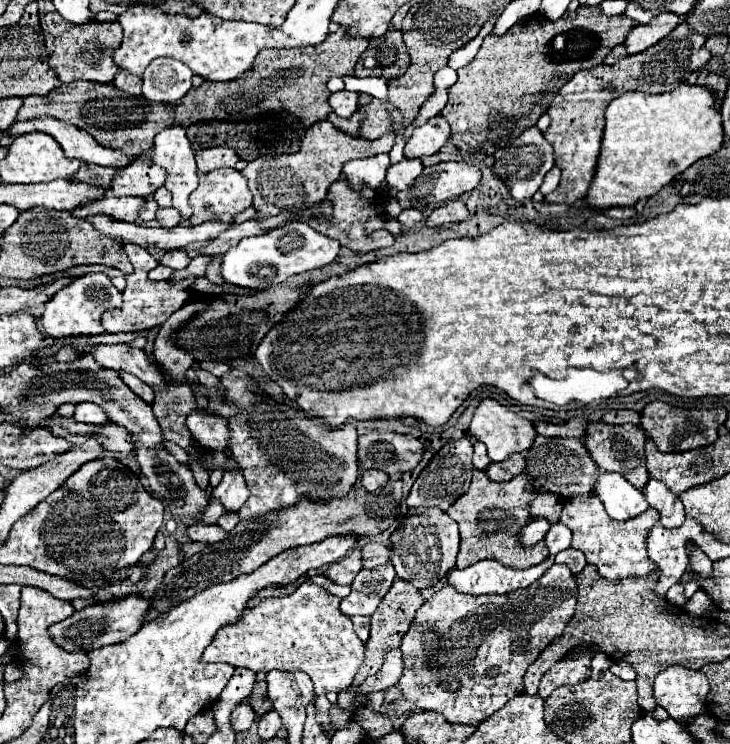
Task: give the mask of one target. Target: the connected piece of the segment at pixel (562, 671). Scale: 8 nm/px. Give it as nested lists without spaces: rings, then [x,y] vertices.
[[[586,656],[564,658],[562,662],[556,662],[552,666],[552,670],[548,670],[542,676],[540,686],[538,686],[538,696],[548,698],[550,692],[560,686],[570,686],[570,684],[578,684],[578,682],[586,680],[588,668],[590,668],[590,658],[586,658]]]

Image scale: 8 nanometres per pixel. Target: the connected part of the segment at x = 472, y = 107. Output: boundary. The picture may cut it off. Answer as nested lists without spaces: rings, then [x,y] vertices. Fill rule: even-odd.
[[[578,6],[556,22],[546,20],[536,12],[518,20],[504,36],[486,36],[476,58],[458,70],[458,82],[448,88],[448,104],[440,112],[452,128],[452,144],[460,150],[480,152],[486,156],[508,146],[546,112],[550,94],[558,92],[578,70],[602,64],[606,54],[616,44],[624,42],[632,26],[634,22],[626,16],[604,16],[598,6]]]

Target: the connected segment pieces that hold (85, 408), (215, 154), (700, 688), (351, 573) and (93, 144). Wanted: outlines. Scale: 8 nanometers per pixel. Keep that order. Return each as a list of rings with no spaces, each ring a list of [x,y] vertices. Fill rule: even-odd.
[[[90,402],[76,404],[72,418],[76,422],[88,422],[88,424],[104,424],[104,422],[108,422],[104,410],[98,404],[90,404]]]
[[[224,146],[206,148],[206,150],[196,152],[196,166],[198,166],[200,174],[216,170],[216,168],[222,168],[222,166],[234,168],[236,162],[238,162],[238,156],[234,154],[234,150],[224,148]]]
[[[682,664],[668,666],[654,682],[656,704],[666,708],[670,718],[678,722],[692,722],[696,716],[704,714],[708,692],[708,678],[700,670],[690,670]]]
[[[354,548],[354,550],[350,552],[350,556],[346,556],[346,558],[338,560],[338,562],[330,564],[330,566],[324,570],[324,576],[330,578],[330,580],[336,582],[336,584],[352,584],[354,576],[360,572],[360,568],[362,568],[360,550]]]
[[[36,118],[28,122],[14,122],[10,126],[10,134],[28,134],[28,132],[50,134],[62,146],[68,158],[76,158],[86,164],[100,164],[112,168],[124,168],[130,164],[130,156],[122,154],[122,150],[106,148],[98,144],[88,132],[54,118]]]

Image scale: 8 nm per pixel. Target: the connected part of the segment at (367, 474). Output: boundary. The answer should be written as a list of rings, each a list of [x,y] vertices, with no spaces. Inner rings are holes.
[[[364,470],[362,472],[362,478],[360,478],[360,484],[368,490],[368,492],[374,492],[378,490],[382,484],[386,484],[388,476],[380,470]]]

